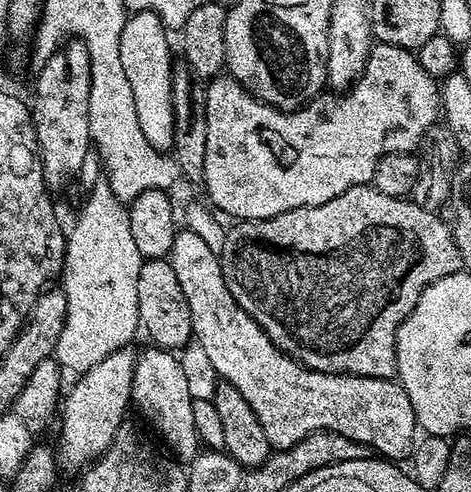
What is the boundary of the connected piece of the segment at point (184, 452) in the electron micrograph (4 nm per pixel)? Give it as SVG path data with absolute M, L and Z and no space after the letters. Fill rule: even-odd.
M148 345L144 352L136 355L136 364L133 369L131 402L152 422L152 427L164 439L165 443L174 451L179 460L190 461L199 454L200 442L197 430L194 429L194 405L190 385L186 385L186 373L182 373L179 358L173 352L162 347Z

